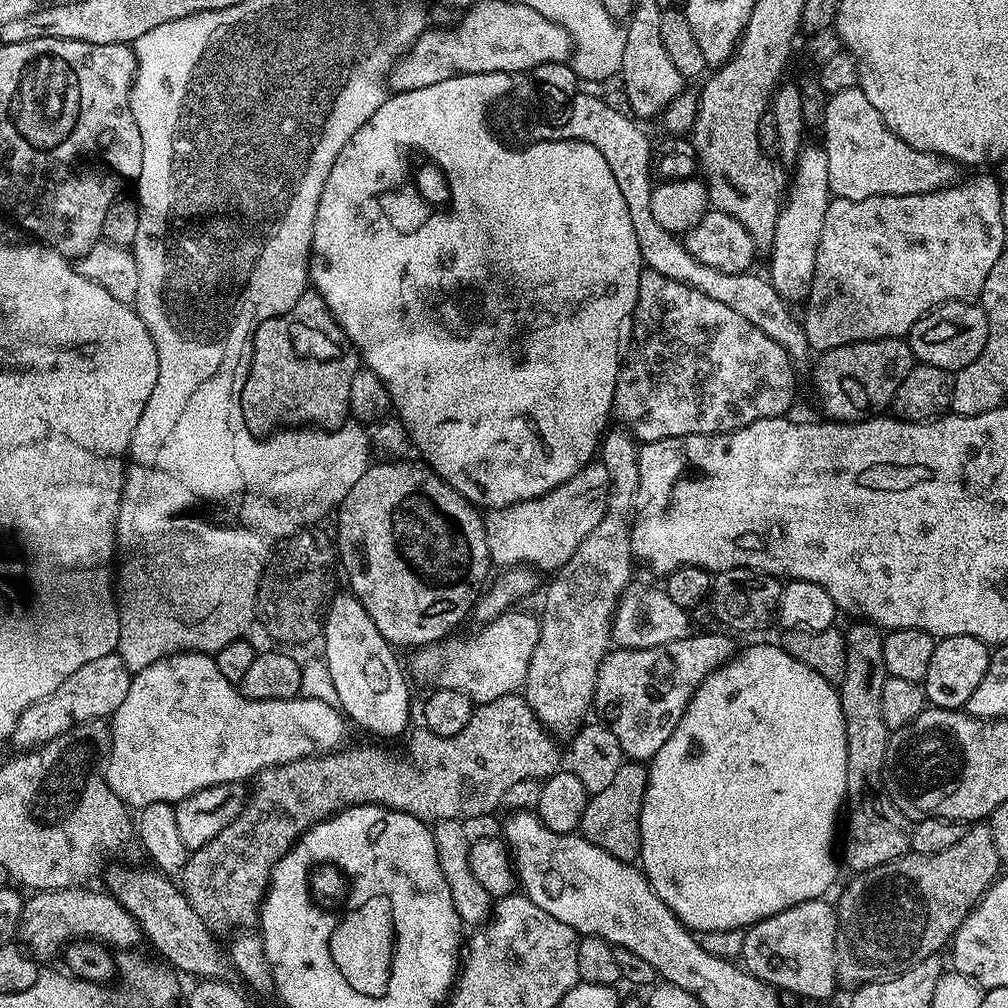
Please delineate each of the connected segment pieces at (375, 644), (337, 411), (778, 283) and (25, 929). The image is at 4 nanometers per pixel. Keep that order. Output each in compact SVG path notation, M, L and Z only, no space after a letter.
M340 594L333 599L324 620L323 640L328 680L340 711L355 727L357 724L376 736L403 737L409 731L408 719L412 716L409 677L406 672L404 677L400 660L392 653L395 652L393 645L380 633L378 626L374 626L374 618L366 614L360 600L351 594Z
M306 290L302 294L302 298L298 298L298 302L294 302L294 306L290 306L290 310L286 310L286 314L270 318L266 322L262 322L262 326L258 328L255 336L252 337L252 365L248 371L246 378L246 386L242 386L242 410L244 411L244 421L250 430L250 434L261 438L270 436L274 432L281 431L284 428L294 428L297 426L311 426L314 428L323 428L331 430L340 428L343 424L349 423L350 420L350 382L354 382L354 374L362 367L360 354L350 342L350 338L342 330L342 326L334 318L334 314L330 310L330 306L326 306L326 302L321 298L315 290Z
M805 143L800 149L794 171L796 173L790 176L790 187L778 214L777 229L770 249L770 279L774 290L778 290L783 300L804 302L812 291L812 279L818 258L818 238L822 238L822 222L826 222L826 210L834 198L828 185L828 159L824 147L819 143Z
M92 886L78 888L58 888L54 892L33 891L24 901L20 925L16 928L19 943L37 961L52 960L63 953L64 947L73 940L95 940L96 943L107 946L109 949L124 948L127 944L136 944L142 940L139 924L127 910L107 891L95 892Z

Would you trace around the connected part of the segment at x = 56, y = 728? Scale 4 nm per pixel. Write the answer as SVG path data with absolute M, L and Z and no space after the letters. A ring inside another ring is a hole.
M119 654L97 658L95 662L86 662L86 666L74 670L74 674L70 674L70 678L66 678L66 682L62 682L62 686L58 686L54 694L27 708L22 718L18 718L11 743L17 744L17 749L20 750L38 748L41 744L58 738L58 734L66 734L66 730L82 722L112 717L114 710L122 706L126 690L130 690L133 675Z

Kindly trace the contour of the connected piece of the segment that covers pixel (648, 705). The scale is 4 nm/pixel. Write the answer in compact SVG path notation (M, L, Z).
M693 634L681 641L670 642L658 648L628 649L617 647L604 657L596 679L595 711L600 711L599 719L608 725L608 729L618 738L618 746L622 746L625 757L632 762L651 761L666 738L674 734L674 726L682 718L686 706L692 701L692 696L698 686L711 672L733 659L731 635L699 636Z

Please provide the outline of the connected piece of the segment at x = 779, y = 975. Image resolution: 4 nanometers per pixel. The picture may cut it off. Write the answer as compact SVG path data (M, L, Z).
M821 898L819 900L798 902L798 906L790 906L770 918L760 920L758 923L751 925L751 927L744 932L744 945L742 946L743 967L747 968L753 976L757 976L759 980L764 980L781 993L787 994L787 992L793 992L794 995L798 996L797 998L803 998L805 1001L813 1002L830 999L831 996L835 994L836 988L838 989L838 981L836 979L836 910L831 903L828 905L826 901L827 899Z

